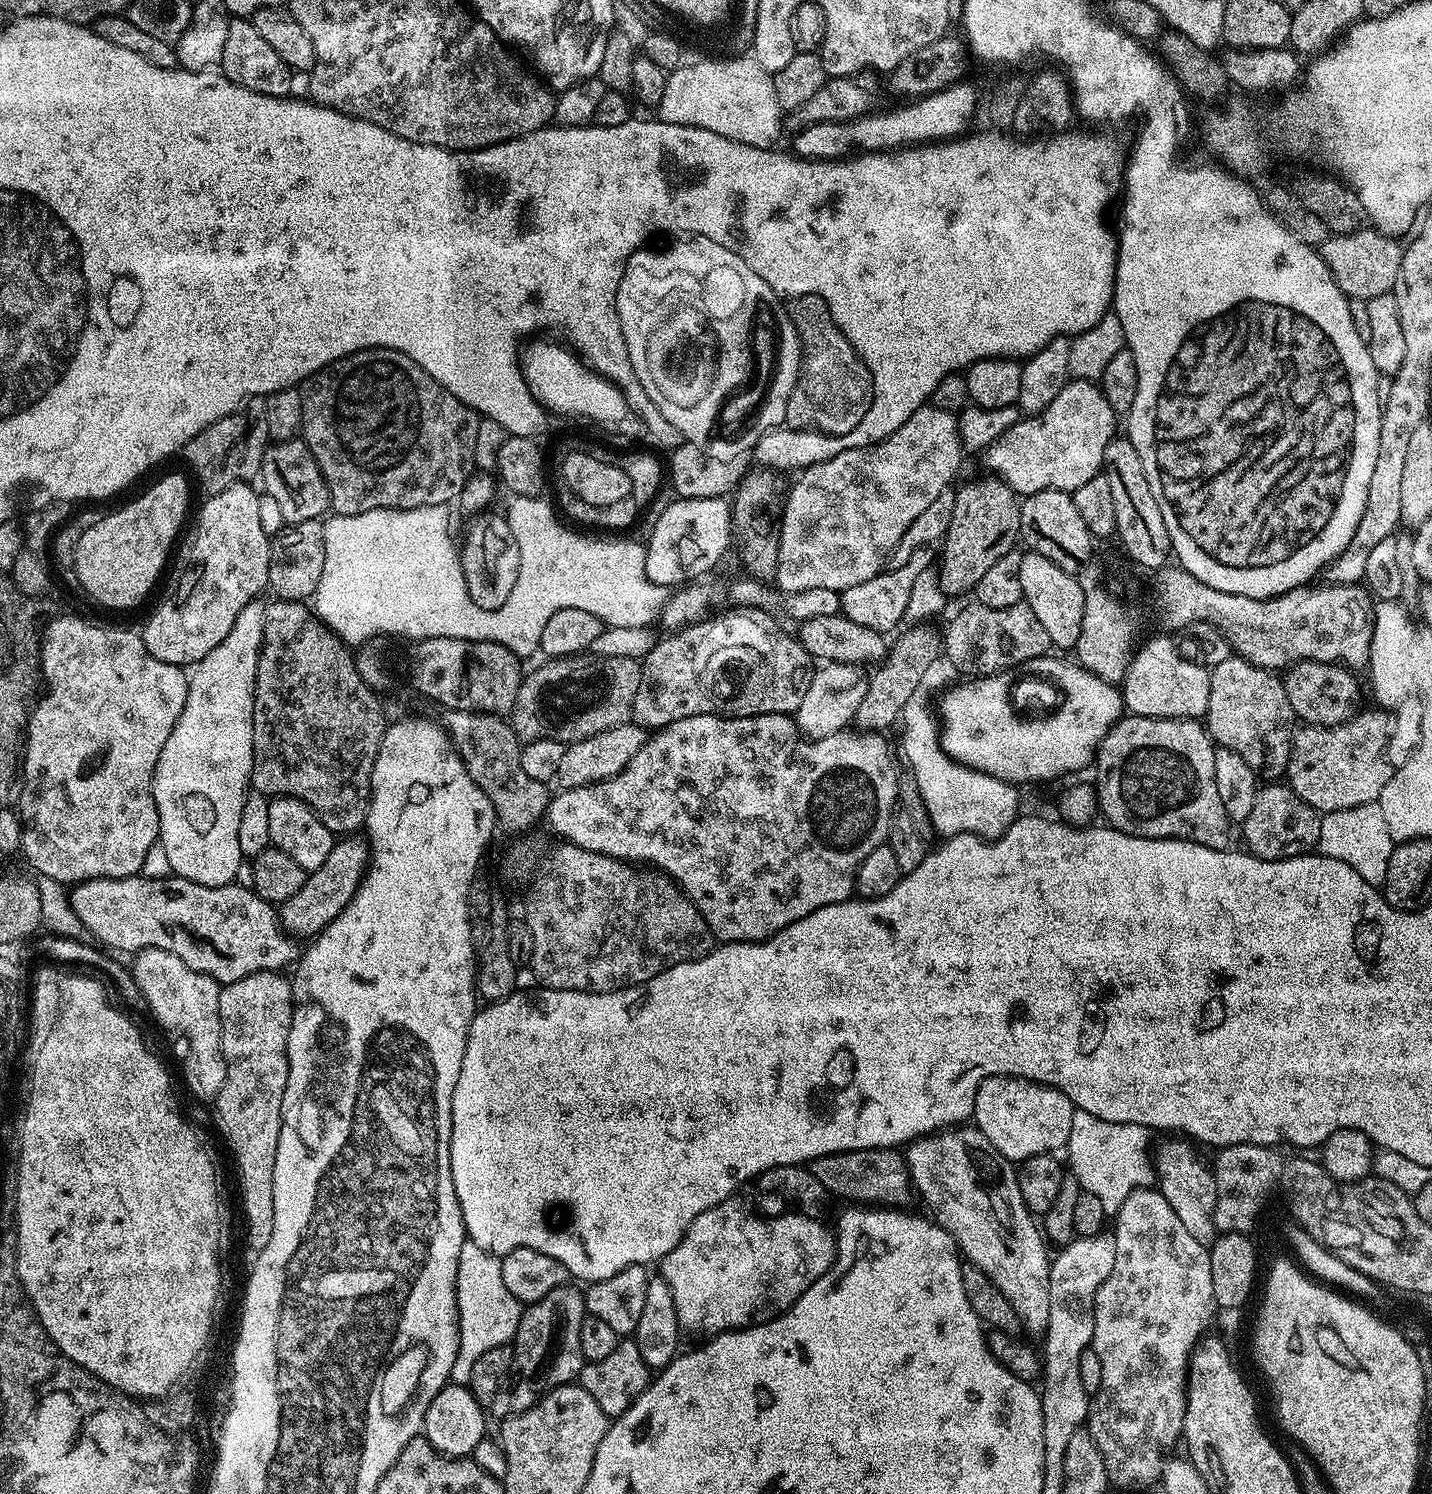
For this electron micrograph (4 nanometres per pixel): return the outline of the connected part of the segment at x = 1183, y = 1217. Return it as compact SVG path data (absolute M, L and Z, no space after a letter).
M1170 1138L1166 1144L1154 1152L1154 1176L1157 1176L1160 1193L1170 1202L1174 1214L1186 1226L1186 1231L1197 1242L1210 1246L1217 1238L1214 1222L1214 1206L1216 1205L1216 1178L1211 1167L1204 1165L1204 1160L1191 1148L1191 1143L1180 1138Z

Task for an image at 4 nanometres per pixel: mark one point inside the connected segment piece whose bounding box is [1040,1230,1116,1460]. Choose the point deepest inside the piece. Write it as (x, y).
(1077, 1273)

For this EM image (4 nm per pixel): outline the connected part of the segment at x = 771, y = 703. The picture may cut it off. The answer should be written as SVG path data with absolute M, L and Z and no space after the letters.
M736 614L740 616L716 616L713 620L705 619L703 622L693 622L679 630L668 634L665 640L657 639L652 648L642 658L640 669L640 685L638 694L634 696L632 717L635 723L645 730L659 730L670 722L678 722L678 718L690 718L698 714L710 714L711 716L757 716L758 714L782 714L787 716L795 714L798 706L802 706L802 698L810 687L814 671L814 661L809 652L800 644L799 639L783 636L780 632L767 632L752 614Z

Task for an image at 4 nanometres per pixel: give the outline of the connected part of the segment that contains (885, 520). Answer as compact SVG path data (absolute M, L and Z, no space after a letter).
M929 402L914 410L885 440L867 444L865 448L847 448L842 454L834 454L834 458L807 465L796 485L787 489L784 514L780 517L775 583L780 584L781 593L802 590L841 593L885 571L889 556L914 518L953 483L962 457L958 424L957 413L935 408Z

